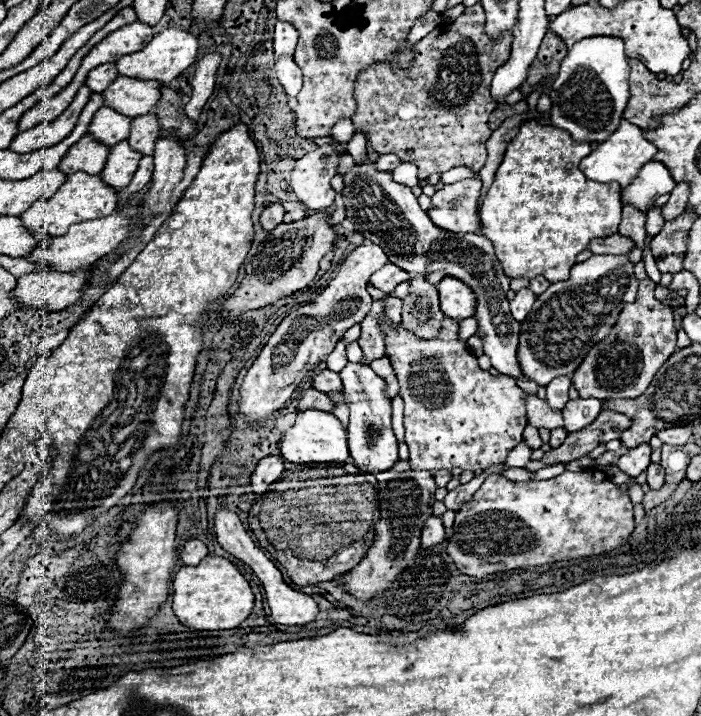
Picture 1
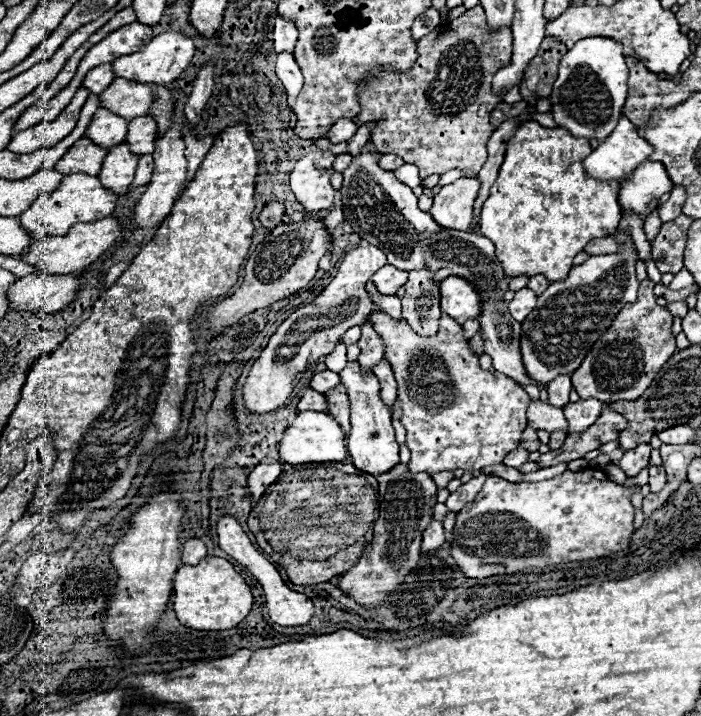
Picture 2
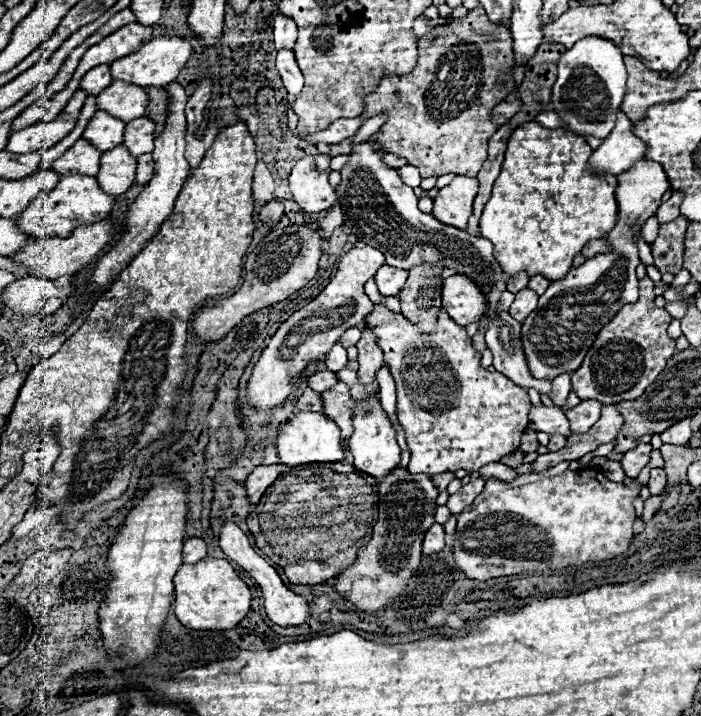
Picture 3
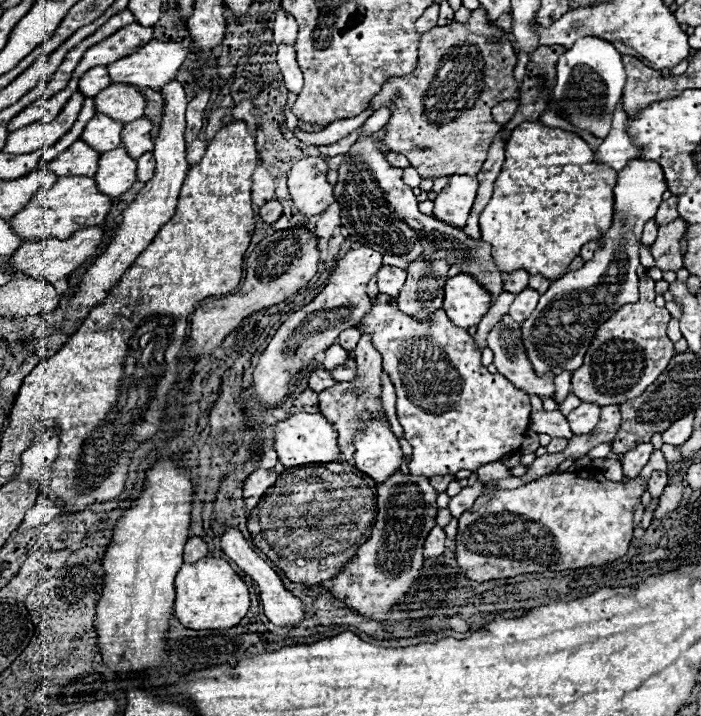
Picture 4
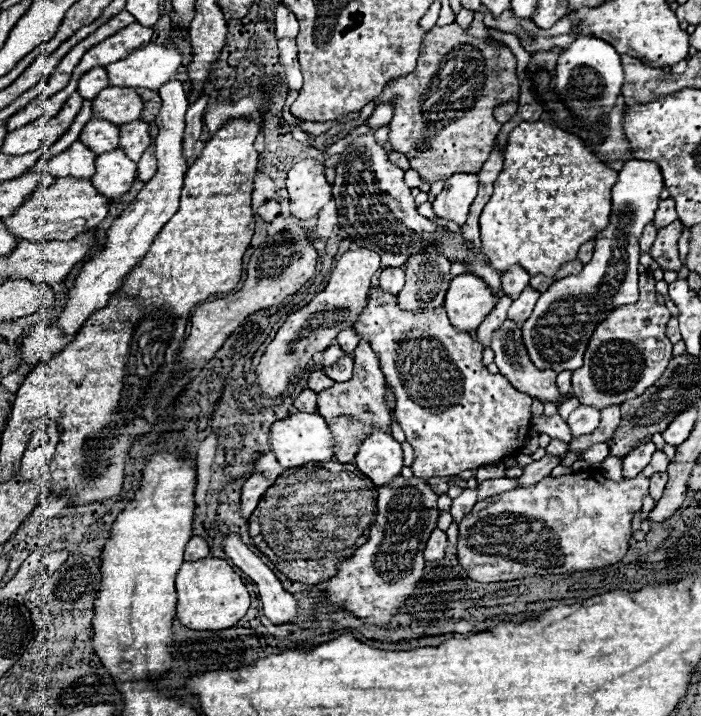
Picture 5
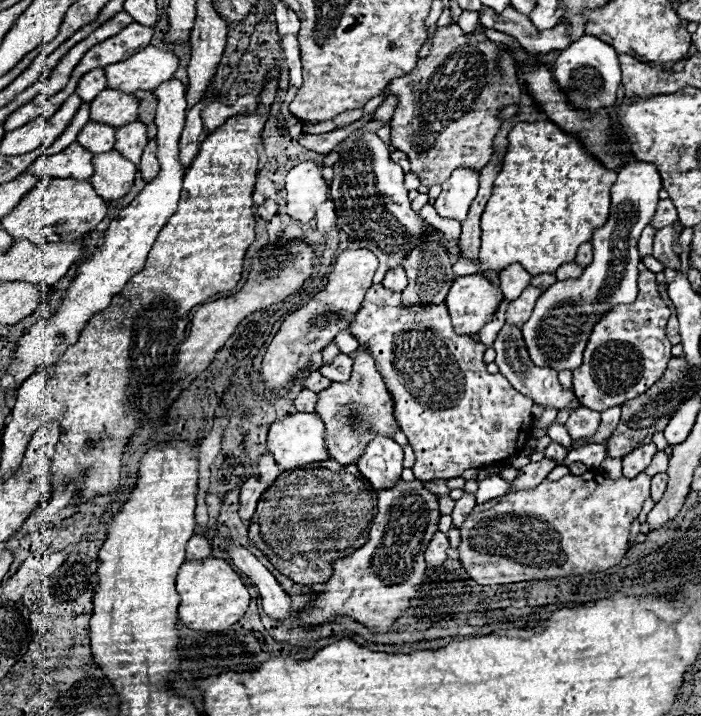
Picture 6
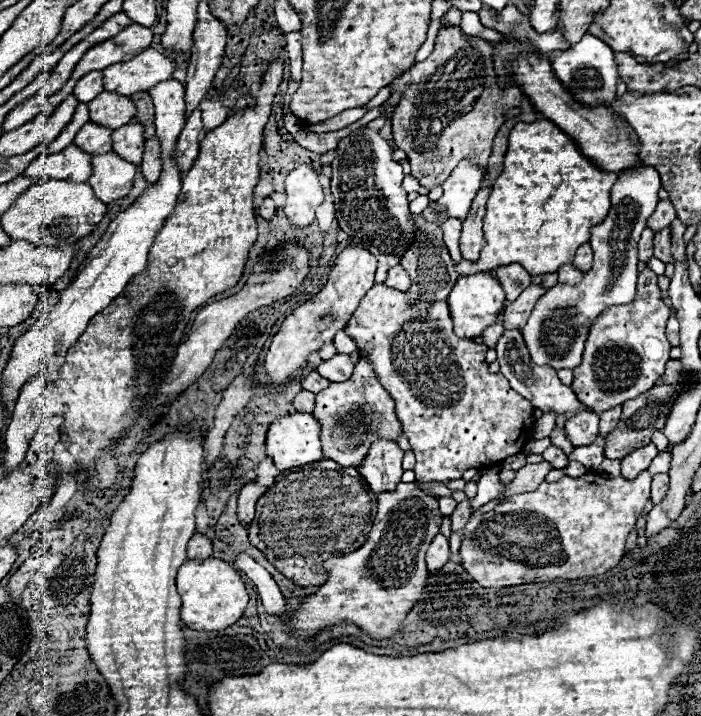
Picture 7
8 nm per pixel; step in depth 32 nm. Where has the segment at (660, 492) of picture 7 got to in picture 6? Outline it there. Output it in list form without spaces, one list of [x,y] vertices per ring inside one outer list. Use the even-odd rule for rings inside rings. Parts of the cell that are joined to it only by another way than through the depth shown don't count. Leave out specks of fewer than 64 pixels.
[[[660,472],[660,474],[654,474],[652,476],[652,486],[650,486],[650,492],[652,492],[652,500],[658,502],[666,490],[666,482],[668,482],[668,474],[666,472]]]

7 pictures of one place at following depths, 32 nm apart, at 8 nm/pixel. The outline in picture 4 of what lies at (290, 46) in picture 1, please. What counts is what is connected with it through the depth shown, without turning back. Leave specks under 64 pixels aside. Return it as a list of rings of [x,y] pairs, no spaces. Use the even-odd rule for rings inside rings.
[[[284,10],[276,12],[274,20],[274,42],[276,44],[294,44],[296,42],[298,24],[292,16],[288,16]]]

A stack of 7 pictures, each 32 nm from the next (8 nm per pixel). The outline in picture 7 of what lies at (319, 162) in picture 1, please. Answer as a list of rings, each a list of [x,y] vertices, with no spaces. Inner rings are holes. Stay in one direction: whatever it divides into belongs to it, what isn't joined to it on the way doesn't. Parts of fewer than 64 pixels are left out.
[[[300,164],[286,178],[284,214],[296,226],[308,226],[316,216],[316,208],[324,202],[324,186],[312,164]]]

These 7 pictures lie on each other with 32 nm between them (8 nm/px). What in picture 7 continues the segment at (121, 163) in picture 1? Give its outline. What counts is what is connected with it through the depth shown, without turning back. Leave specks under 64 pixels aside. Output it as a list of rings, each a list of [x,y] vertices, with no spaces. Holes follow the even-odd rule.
[[[116,152],[92,156],[92,176],[86,180],[94,190],[96,196],[104,202],[112,202],[124,198],[136,174],[136,166],[120,158]]]

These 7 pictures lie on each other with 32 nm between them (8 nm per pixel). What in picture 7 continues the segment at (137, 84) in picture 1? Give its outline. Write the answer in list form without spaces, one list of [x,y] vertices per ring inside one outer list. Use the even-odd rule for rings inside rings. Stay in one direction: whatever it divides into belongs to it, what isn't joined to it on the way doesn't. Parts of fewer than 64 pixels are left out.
[[[102,92],[92,100],[90,106],[90,122],[108,126],[112,130],[134,122],[136,118],[136,106],[130,96],[120,96],[116,92]]]

